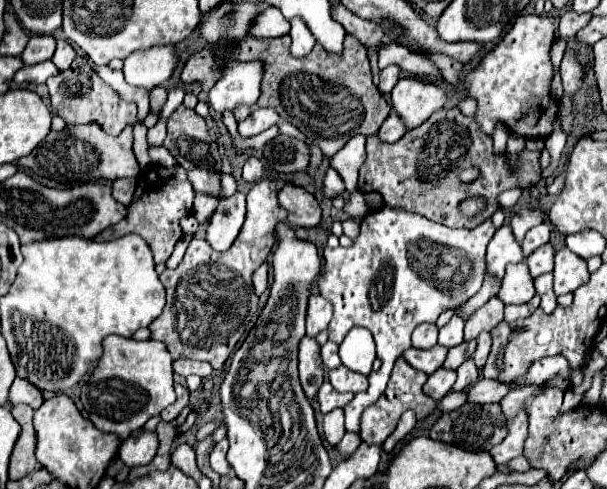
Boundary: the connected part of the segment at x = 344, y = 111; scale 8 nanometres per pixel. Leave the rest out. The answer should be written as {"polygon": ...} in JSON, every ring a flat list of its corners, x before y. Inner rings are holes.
{"polygon":[[350,34,344,38,342,54,328,54,320,44,316,44,314,50,302,58,290,54,290,36,270,40,254,40,246,36,244,40,236,40,236,44,236,52,232,54,234,60,258,60,264,66,260,98,254,106,234,108,234,118,238,122,246,120,256,108,274,108,284,120,316,140,324,158,332,158,352,136,358,134,358,126,360,134,372,136,390,114,386,98,382,98,372,82,366,48,362,48,362,44]]}

